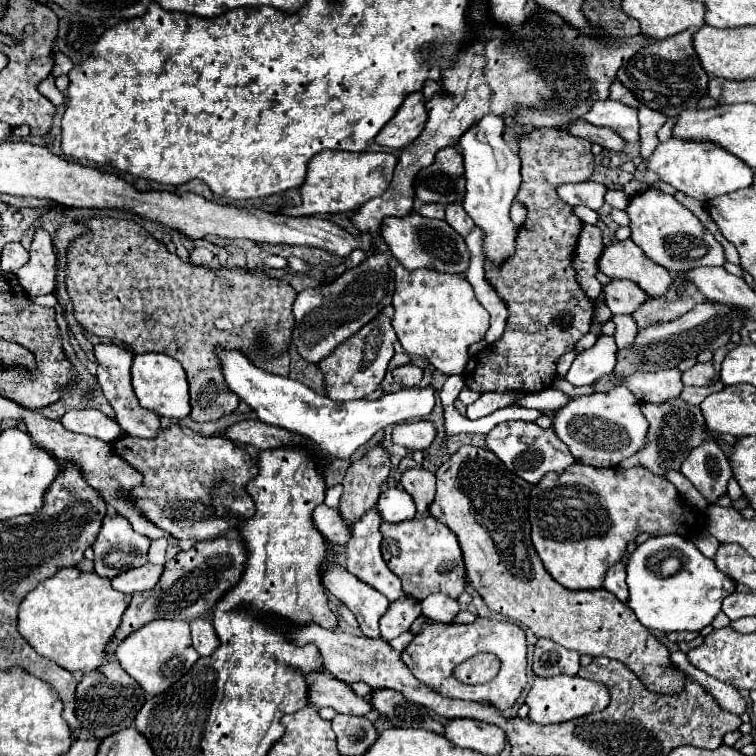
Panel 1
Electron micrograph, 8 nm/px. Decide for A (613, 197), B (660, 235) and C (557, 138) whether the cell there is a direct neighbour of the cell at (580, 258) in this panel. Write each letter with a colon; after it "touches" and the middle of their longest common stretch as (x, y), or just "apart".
A: apart
B: apart
C: touches (575, 271)

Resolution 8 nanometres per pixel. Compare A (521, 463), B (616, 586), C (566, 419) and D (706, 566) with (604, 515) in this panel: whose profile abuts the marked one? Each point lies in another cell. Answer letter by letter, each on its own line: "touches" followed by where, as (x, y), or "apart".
A: touches (554, 471)
B: touches (606, 572)
C: touches (596, 466)
D: touches (672, 533)

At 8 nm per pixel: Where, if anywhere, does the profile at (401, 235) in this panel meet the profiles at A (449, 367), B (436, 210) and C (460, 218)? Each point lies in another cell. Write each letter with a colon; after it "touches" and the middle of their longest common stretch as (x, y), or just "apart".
A: touches (427, 268)
B: touches (430, 216)
C: touches (454, 228)

